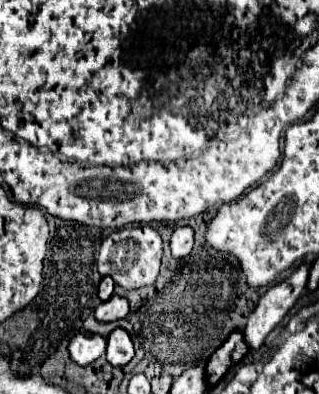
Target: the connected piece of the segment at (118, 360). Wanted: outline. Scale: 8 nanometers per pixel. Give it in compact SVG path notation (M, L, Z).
M114 329L108 335L108 347L106 347L106 359L114 367L124 367L134 357L132 339L124 329Z

